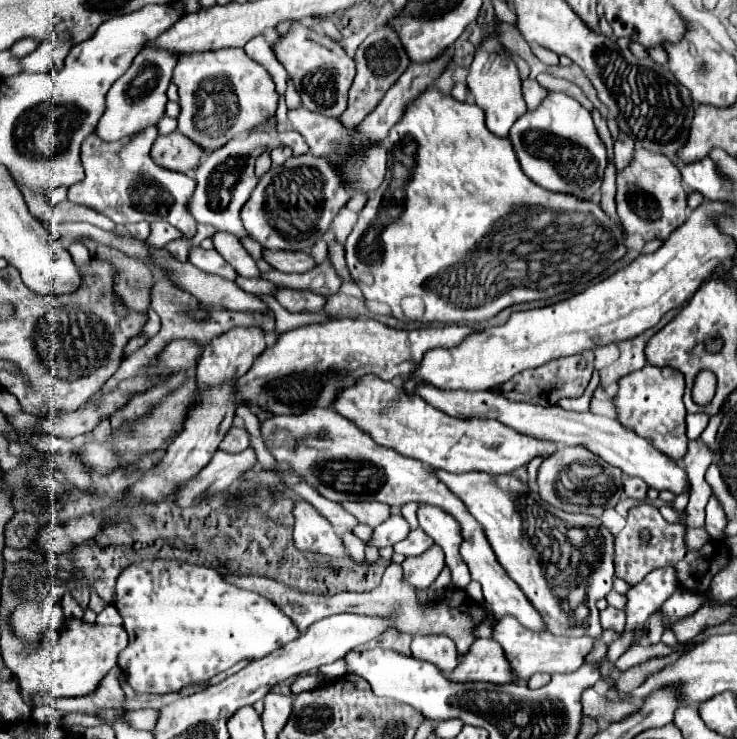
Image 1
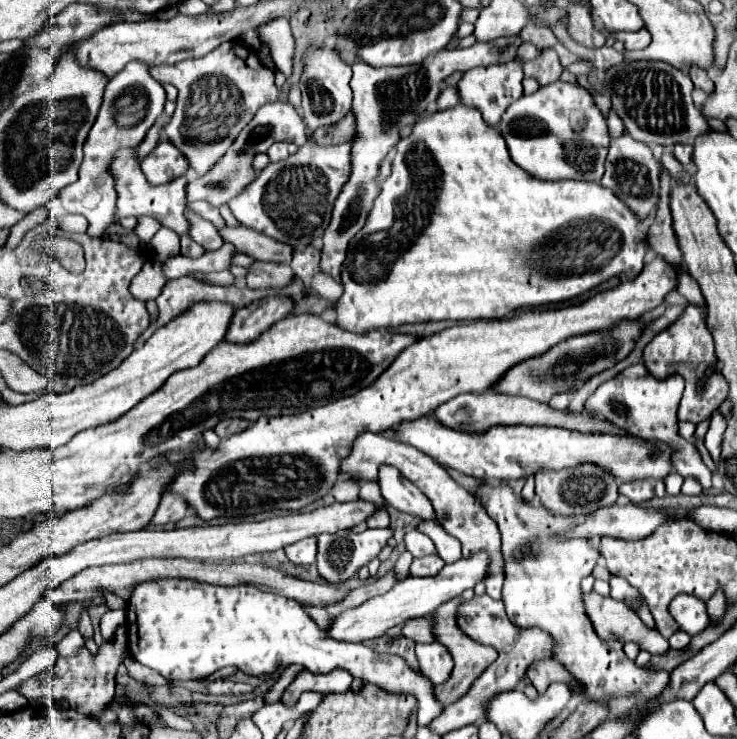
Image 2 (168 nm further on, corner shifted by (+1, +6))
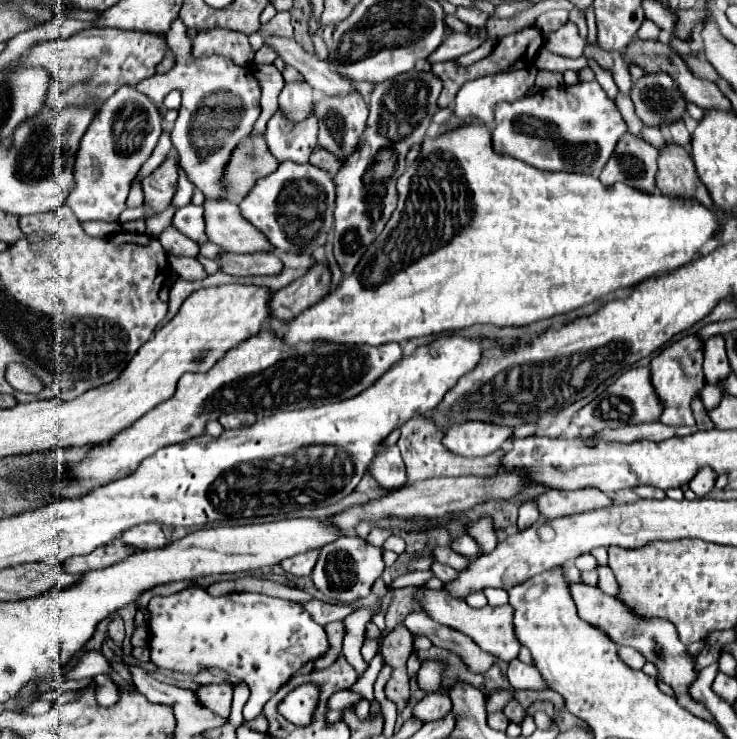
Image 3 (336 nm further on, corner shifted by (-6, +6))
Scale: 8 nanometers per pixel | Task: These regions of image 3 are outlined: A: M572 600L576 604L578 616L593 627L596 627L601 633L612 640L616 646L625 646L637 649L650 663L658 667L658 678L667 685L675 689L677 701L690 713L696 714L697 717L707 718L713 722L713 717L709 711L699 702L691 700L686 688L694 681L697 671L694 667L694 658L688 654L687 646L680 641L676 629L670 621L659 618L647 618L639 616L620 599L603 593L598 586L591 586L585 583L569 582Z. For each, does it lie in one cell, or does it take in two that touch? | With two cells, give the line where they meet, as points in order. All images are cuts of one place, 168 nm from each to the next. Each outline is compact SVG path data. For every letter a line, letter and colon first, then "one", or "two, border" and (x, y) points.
A: one

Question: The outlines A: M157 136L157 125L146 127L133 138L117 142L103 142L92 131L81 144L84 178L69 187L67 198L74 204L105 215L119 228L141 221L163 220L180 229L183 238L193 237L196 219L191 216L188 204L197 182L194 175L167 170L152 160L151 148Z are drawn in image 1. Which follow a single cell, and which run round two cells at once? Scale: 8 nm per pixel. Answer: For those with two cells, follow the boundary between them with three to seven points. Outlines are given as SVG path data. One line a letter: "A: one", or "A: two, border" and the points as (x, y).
A: one

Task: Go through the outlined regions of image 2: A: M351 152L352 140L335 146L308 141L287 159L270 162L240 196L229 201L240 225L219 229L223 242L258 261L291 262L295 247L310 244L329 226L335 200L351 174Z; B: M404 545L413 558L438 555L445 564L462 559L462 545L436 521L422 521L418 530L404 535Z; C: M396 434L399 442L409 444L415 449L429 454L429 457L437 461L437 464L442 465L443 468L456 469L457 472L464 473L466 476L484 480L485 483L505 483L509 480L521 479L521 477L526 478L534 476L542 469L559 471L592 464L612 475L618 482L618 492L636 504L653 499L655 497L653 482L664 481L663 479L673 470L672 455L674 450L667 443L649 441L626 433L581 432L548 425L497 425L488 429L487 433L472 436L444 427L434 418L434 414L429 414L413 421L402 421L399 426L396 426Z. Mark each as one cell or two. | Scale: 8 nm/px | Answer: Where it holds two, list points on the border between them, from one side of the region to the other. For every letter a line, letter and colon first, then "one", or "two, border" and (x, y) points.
A: two, border (240, 224), (274, 239), (290, 243), (294, 247)
B: two, border (418, 530), (432, 541), (438, 554)
C: two, border (653, 481), (648, 478), (630, 480), (618, 484)

